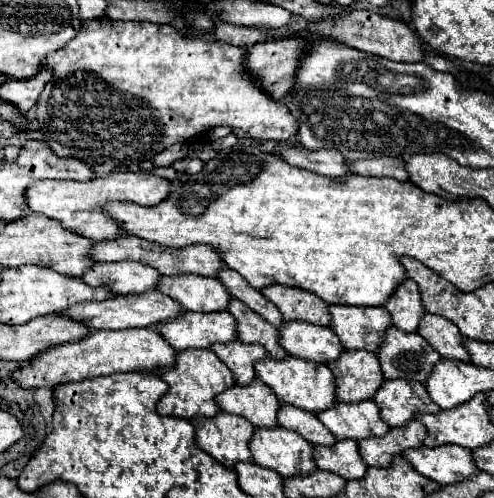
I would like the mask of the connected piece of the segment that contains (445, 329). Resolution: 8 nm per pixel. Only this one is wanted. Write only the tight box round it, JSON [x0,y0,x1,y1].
[417,312,469,362]

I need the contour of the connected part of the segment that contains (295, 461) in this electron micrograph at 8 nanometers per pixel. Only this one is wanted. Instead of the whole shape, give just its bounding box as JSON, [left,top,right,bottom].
[249,426,317,478]

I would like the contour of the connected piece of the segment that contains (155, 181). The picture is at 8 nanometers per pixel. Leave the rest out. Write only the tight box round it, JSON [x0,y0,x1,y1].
[25,172,169,242]

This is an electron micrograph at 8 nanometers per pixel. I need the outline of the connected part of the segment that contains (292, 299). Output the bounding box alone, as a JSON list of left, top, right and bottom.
[261,284,331,326]

